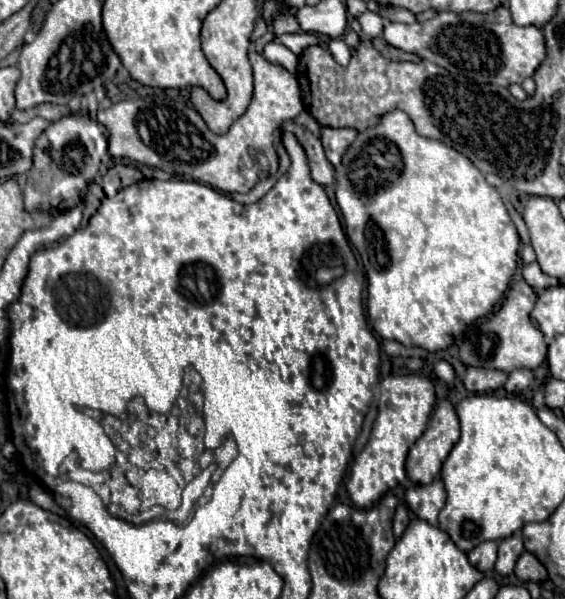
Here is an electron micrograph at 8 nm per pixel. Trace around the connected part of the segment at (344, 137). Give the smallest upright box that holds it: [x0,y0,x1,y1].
[322,126,356,164]

